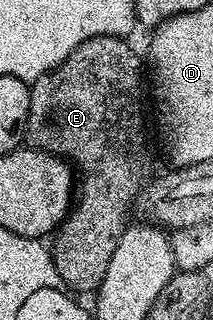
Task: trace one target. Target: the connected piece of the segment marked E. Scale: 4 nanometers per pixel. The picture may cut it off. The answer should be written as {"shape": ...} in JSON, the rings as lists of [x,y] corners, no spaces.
{"shape":[[[95,37],[85,39],[76,47],[69,56],[64,59],[56,69],[50,69],[45,75],[41,75],[37,80],[30,82],[31,98],[29,99],[29,111],[27,112],[27,122],[23,125],[23,137],[26,144],[33,149],[40,149],[42,153],[52,153],[55,157],[61,157],[64,161],[73,166],[77,174],[78,188],[73,193],[73,204],[69,210],[69,216],[59,226],[54,234],[55,245],[50,246],[51,258],[57,267],[57,275],[61,275],[64,286],[68,290],[76,289],[79,293],[90,294],[98,290],[99,284],[105,279],[105,271],[109,267],[109,259],[113,259],[113,251],[117,247],[117,239],[121,239],[123,230],[129,224],[127,212],[133,209],[136,204],[139,190],[143,188],[148,180],[147,174],[147,133],[143,130],[143,97],[139,94],[139,80],[144,80],[145,69],[139,66],[139,57],[131,50],[130,40],[122,37]]]}

